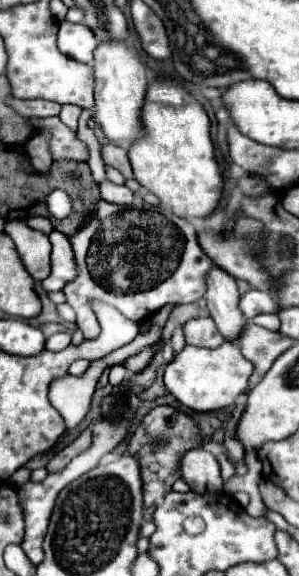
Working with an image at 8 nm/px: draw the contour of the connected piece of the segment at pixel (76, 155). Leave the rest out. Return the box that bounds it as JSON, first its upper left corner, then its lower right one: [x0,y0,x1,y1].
[27,117,87,161]

